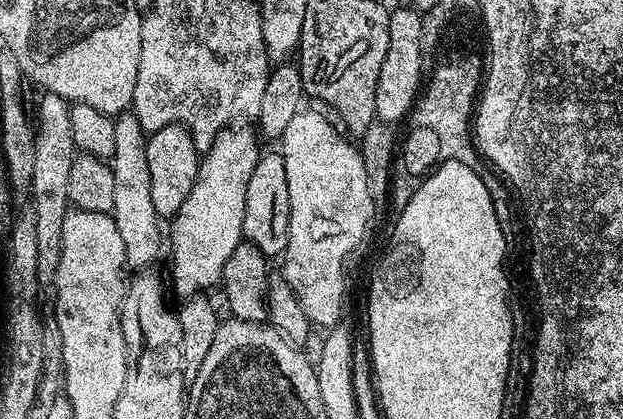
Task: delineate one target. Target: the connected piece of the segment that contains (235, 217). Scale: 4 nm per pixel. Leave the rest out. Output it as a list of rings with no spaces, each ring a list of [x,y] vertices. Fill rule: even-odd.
[[[231,126],[215,138],[212,146],[201,157],[192,194],[184,198],[184,206],[180,206],[180,210],[172,218],[171,224],[174,225],[168,228],[168,252],[170,248],[170,256],[174,259],[170,264],[170,272],[174,275],[174,288],[182,298],[205,293],[210,290],[206,288],[213,284],[215,287],[221,281],[224,262],[228,262],[232,250],[243,243],[244,194],[248,194],[248,178],[252,178],[252,170],[256,170],[260,155],[258,140],[260,141],[259,133],[253,127]]]

